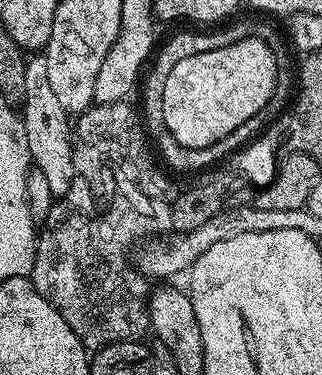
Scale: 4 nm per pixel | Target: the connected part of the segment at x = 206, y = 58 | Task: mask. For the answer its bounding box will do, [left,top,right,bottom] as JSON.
[163,38,277,148]

